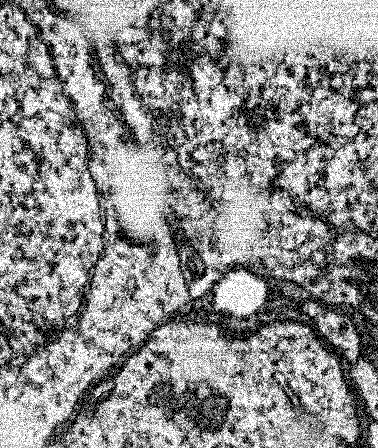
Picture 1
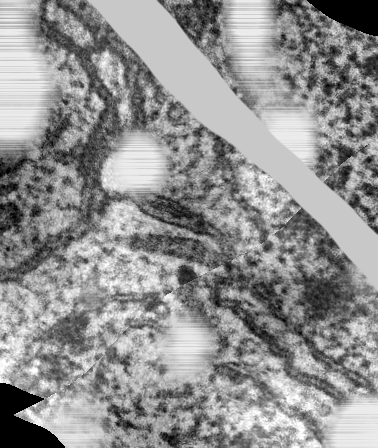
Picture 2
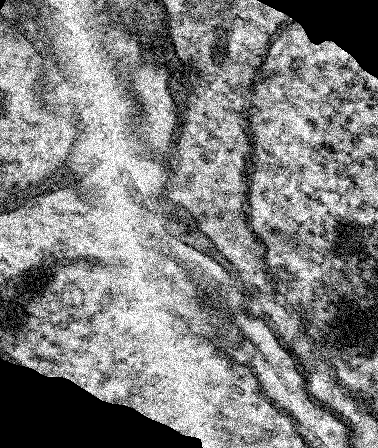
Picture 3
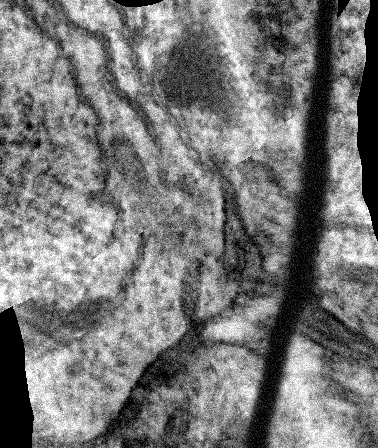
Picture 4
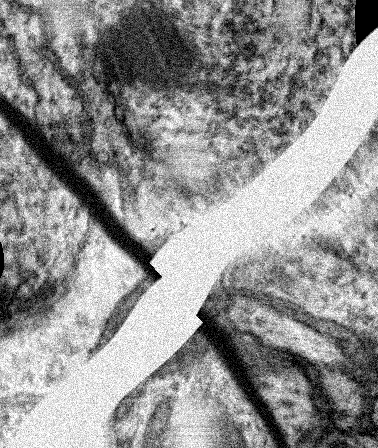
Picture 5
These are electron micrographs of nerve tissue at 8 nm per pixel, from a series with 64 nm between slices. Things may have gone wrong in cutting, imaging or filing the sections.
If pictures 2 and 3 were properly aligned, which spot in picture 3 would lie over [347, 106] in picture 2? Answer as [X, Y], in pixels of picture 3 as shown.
[352, 175]

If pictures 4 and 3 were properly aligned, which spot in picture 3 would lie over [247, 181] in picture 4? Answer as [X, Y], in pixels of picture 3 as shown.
[246, 257]

